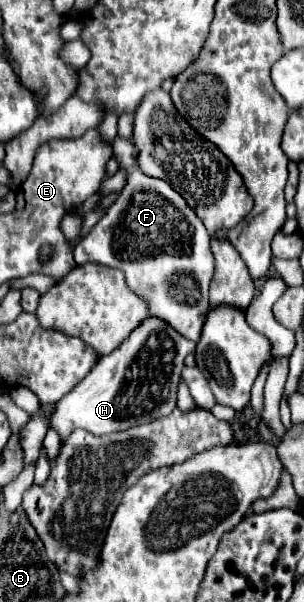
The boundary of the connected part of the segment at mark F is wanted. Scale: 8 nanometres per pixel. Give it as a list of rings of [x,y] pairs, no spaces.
[[[139,168],[127,174],[127,182],[119,192],[117,200],[105,210],[103,218],[91,228],[91,232],[73,250],[77,264],[97,262],[103,266],[119,268],[127,276],[127,286],[135,290],[139,298],[145,298],[149,314],[165,318],[185,338],[197,342],[205,316],[209,312],[209,282],[213,278],[213,254],[209,250],[209,234],[203,222],[187,206],[169,182],[143,174]]]

